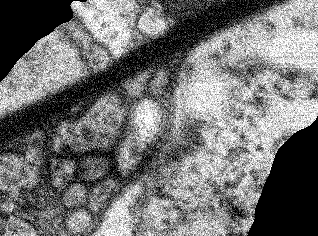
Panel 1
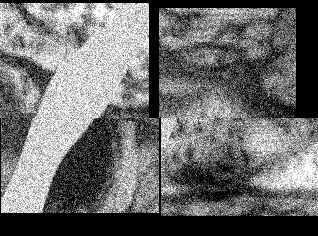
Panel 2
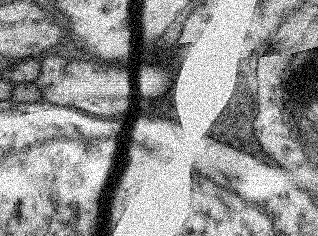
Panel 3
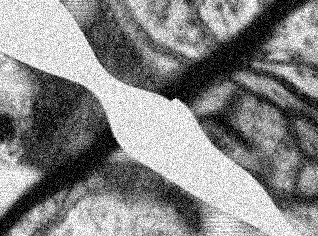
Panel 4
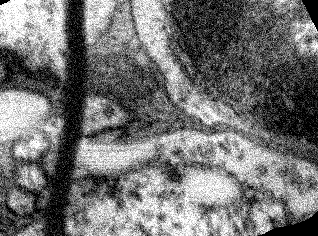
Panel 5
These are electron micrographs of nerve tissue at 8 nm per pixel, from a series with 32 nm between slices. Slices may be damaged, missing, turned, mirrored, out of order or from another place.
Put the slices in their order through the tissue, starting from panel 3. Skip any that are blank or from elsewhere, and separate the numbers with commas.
3, 4, 5, 2, 1

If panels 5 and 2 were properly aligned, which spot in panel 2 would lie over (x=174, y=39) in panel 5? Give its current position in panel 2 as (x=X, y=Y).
(x=113, y=167)

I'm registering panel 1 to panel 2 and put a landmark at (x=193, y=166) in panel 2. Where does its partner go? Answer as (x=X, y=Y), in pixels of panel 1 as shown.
(x=198, y=150)

